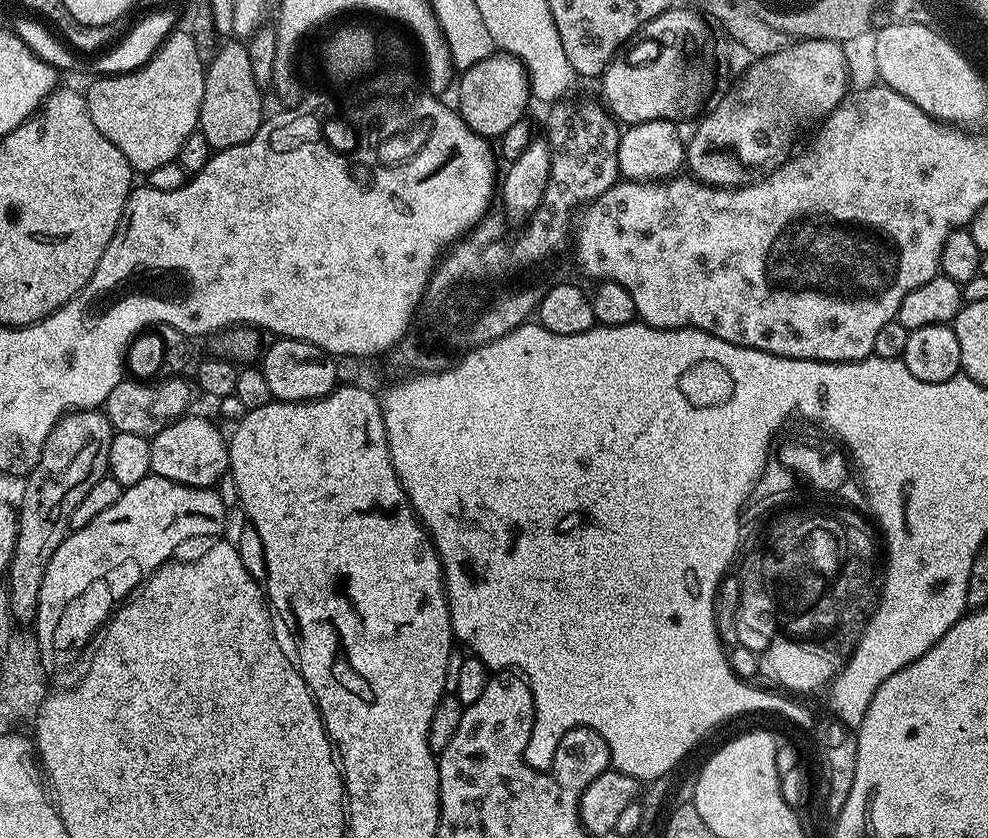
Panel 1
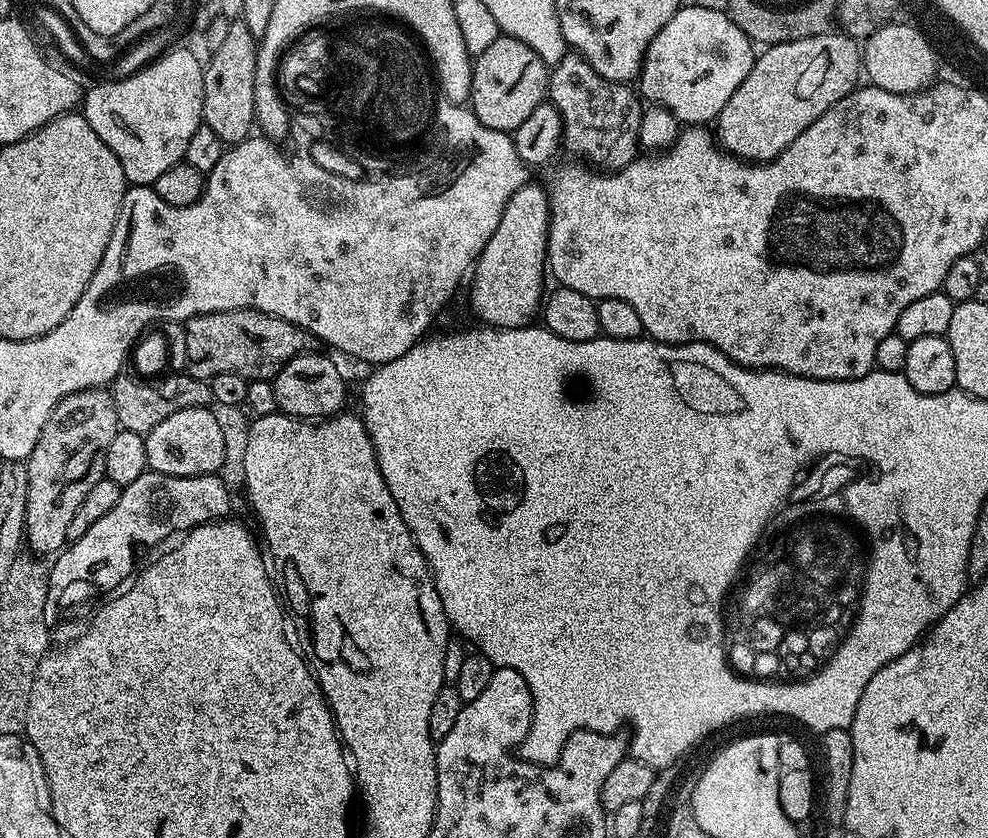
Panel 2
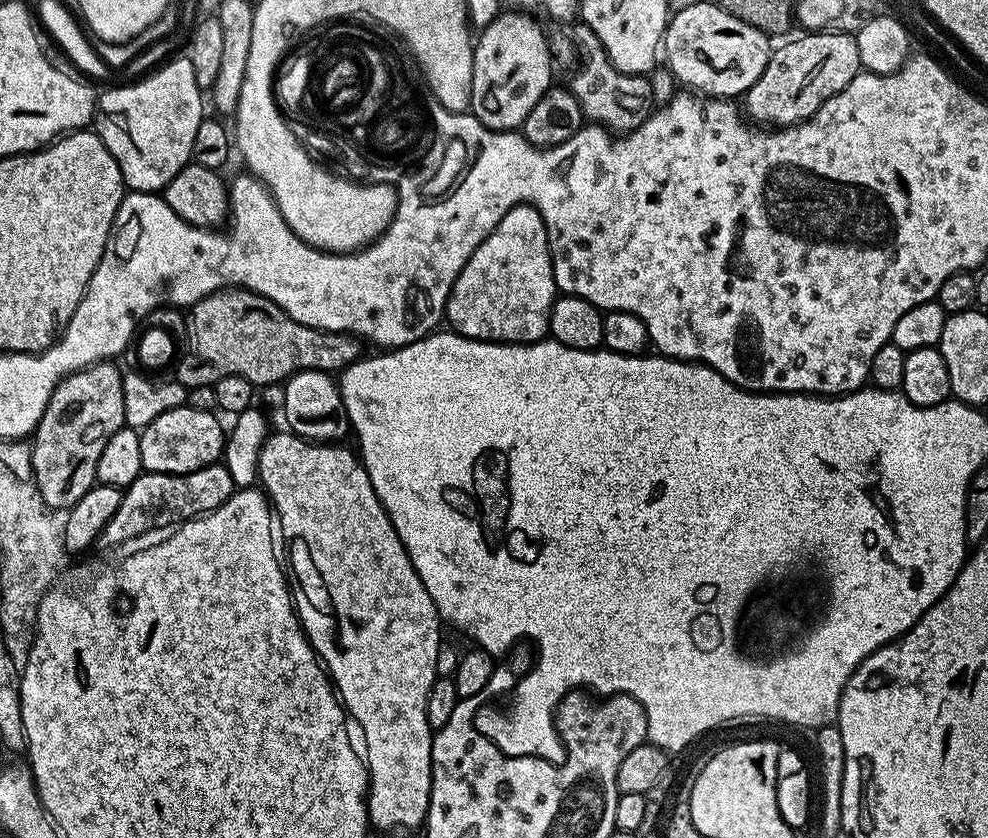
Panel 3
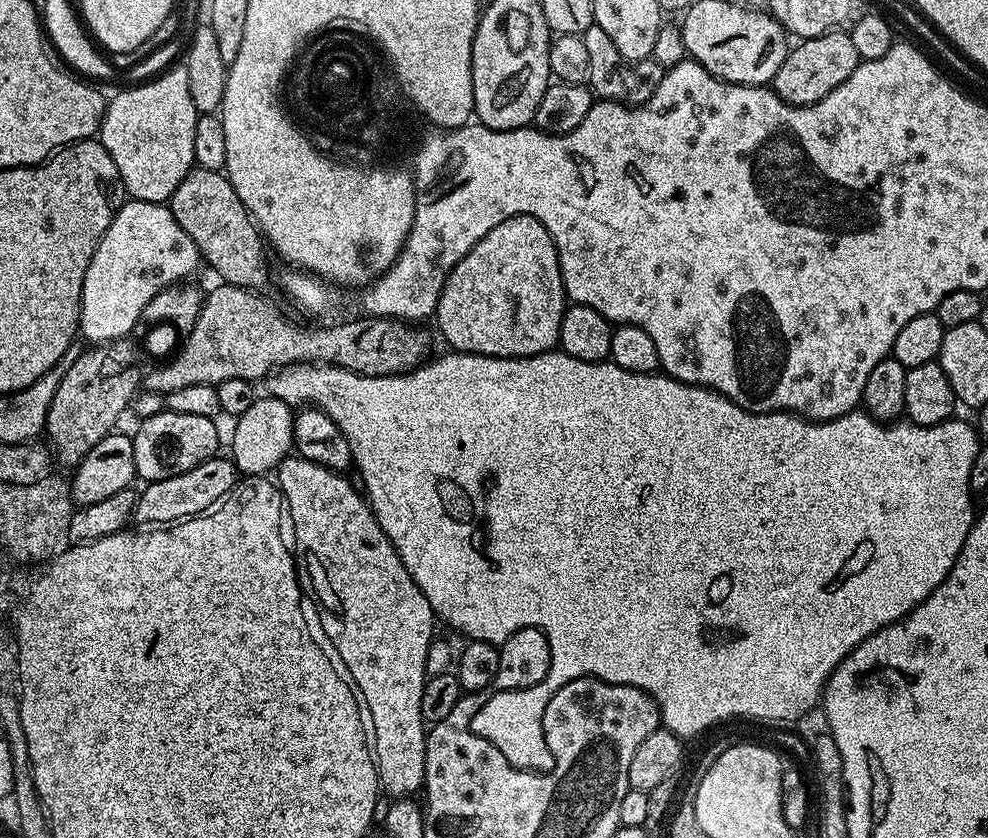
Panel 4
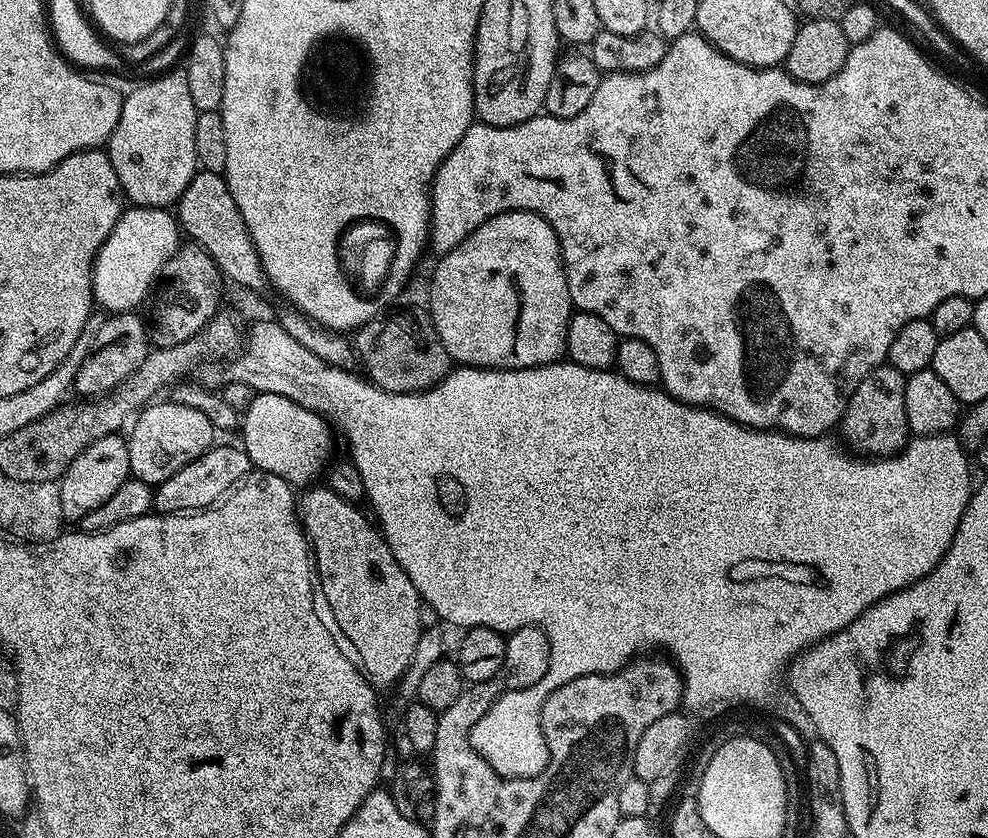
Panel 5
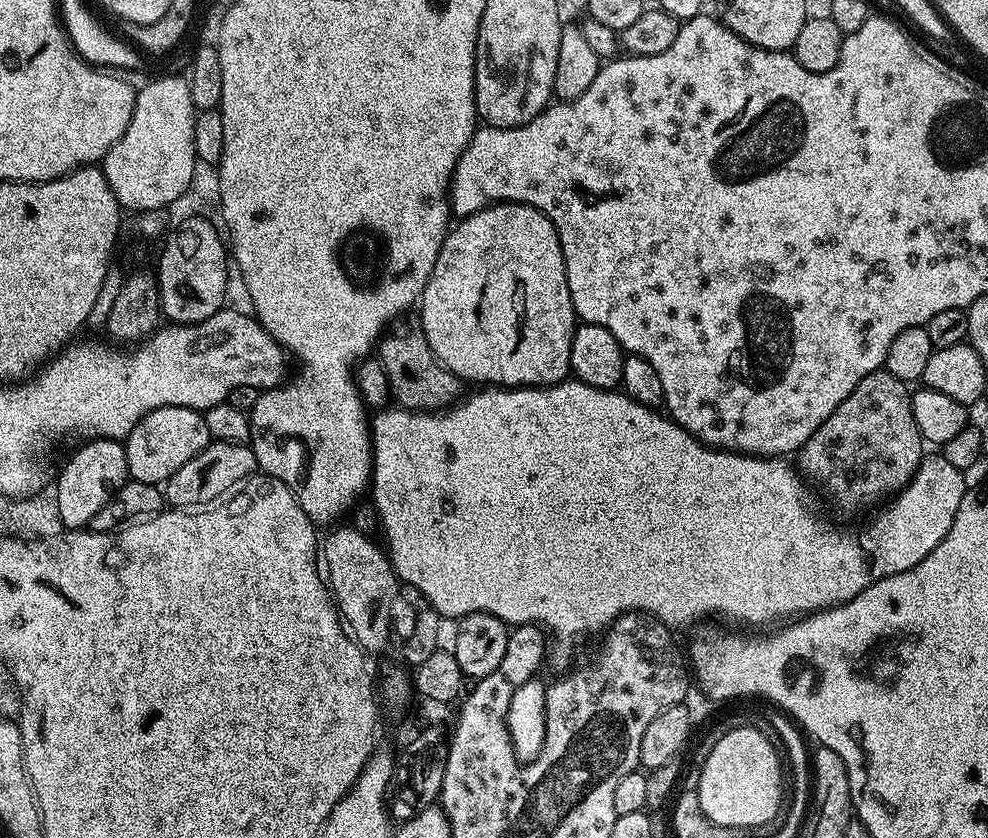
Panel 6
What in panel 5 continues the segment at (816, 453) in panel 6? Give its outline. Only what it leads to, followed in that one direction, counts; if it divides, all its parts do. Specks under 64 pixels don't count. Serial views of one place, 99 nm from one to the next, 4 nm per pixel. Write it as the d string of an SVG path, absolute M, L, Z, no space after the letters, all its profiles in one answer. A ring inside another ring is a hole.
M885 362L866 378L862 378L862 382L858 382L838 425L838 432L844 435L843 443L849 449L860 454L871 454L876 458L894 456L901 452L910 439L904 401L905 379L905 373Z

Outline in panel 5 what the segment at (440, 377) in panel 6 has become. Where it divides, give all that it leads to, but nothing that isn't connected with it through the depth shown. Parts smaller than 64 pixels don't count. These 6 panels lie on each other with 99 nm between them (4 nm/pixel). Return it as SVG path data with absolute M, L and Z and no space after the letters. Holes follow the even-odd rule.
M423 307L408 308L393 316L377 315L376 319L355 329L350 343L367 379L387 392L424 392L450 371L446 346L442 346L442 338L438 338L438 330L432 325L432 317Z

